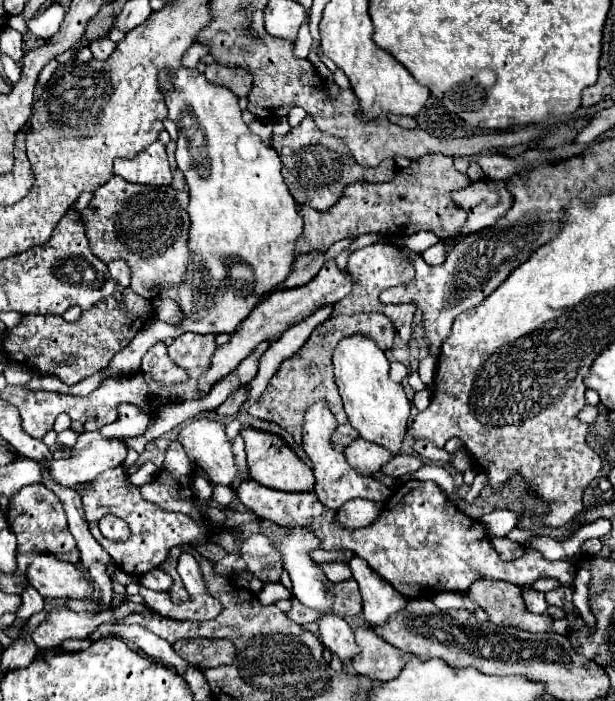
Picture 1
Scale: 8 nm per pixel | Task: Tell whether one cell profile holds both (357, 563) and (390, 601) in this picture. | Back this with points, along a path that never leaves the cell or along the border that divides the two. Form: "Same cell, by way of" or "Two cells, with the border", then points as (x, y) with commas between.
Same cell, by way of (369, 583)

